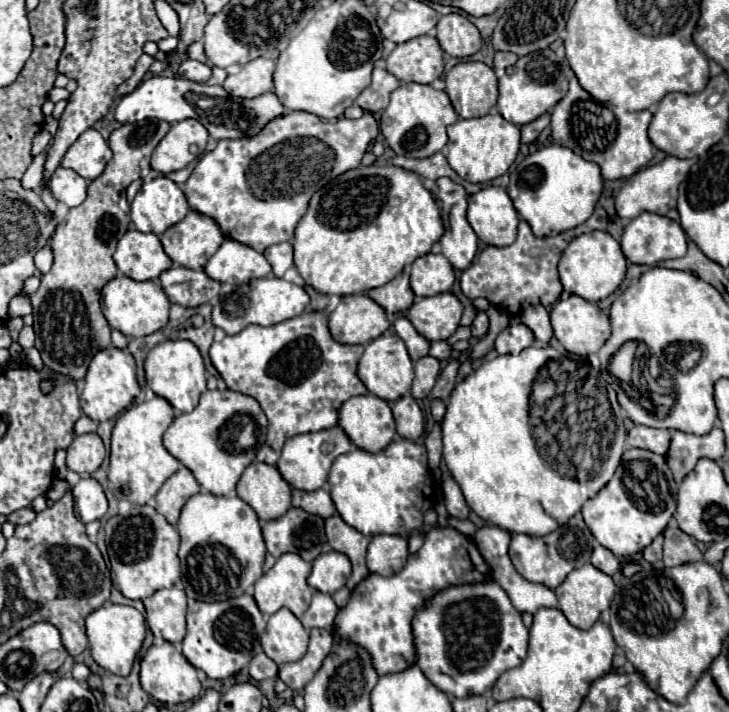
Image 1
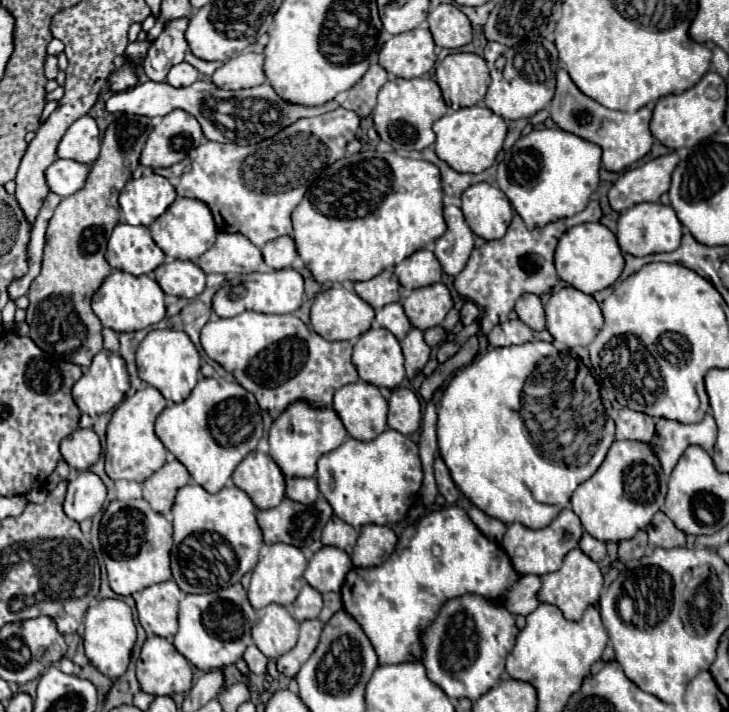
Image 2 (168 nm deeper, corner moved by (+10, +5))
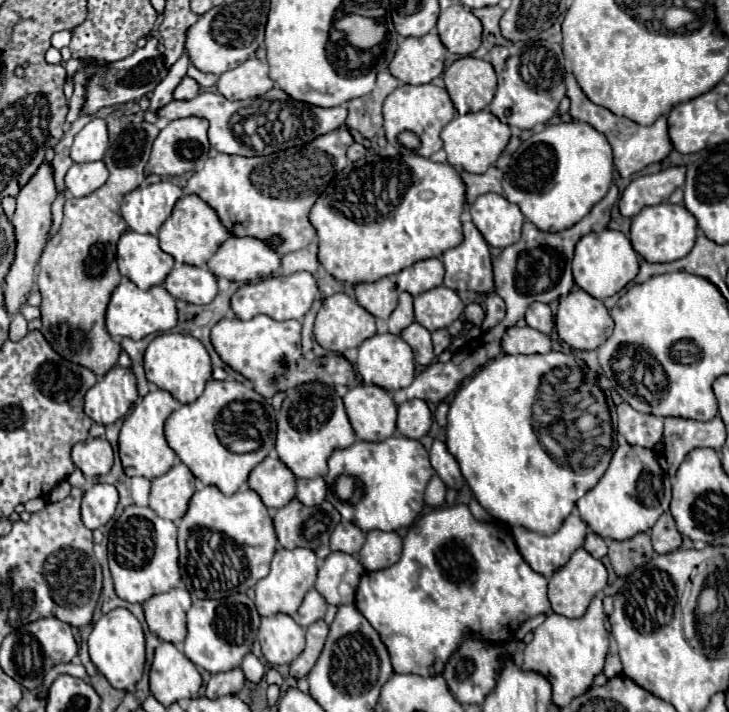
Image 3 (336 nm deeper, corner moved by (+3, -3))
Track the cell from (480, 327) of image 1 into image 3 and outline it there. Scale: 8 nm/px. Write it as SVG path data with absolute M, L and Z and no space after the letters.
M473 302L473 304L467 304L467 306L465 306L465 320L467 320L467 322L471 322L471 324L475 324L475 326L481 326L483 318L485 318L485 312L483 312L481 304Z

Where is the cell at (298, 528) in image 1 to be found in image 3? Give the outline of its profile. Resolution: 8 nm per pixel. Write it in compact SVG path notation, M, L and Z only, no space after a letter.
M293 498L287 506L277 508L273 512L273 524L283 548L311 548L329 544L331 522L333 530L339 524L341 514L327 502L327 512L319 506L303 506L297 498Z

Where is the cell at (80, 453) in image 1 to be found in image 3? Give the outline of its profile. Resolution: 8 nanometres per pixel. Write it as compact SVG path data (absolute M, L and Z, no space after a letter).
M87 438L73 446L73 462L87 476L105 476L113 466L113 448L105 438Z

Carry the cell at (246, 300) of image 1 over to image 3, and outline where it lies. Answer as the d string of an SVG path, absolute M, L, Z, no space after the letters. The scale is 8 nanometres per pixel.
M295 272L291 276L273 276L273 278L267 278L263 282L257 282L257 284L245 284L241 286L235 296L231 298L231 308L233 312L237 314L237 318L241 320L249 320L257 314L265 314L265 316L271 316L275 320L301 320L315 296L317 296L317 282L313 278L311 272Z

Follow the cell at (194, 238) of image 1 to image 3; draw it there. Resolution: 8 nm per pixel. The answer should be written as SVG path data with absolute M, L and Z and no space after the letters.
M187 194L177 200L173 214L163 222L157 238L159 238L161 250L171 254L175 262L191 264L191 266L205 266L209 258L217 252L217 248L229 238L229 232L207 202L203 202L197 194Z

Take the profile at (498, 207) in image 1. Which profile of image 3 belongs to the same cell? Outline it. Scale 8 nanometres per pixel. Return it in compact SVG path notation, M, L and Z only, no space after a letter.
M483 194L469 208L473 224L479 228L489 246L507 248L521 236L523 214L519 206L507 202L501 194Z

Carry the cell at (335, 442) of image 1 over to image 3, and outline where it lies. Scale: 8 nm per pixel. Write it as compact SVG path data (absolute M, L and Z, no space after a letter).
M307 382L287 390L277 418L277 452L281 462L297 478L319 478L327 474L327 458L335 448L347 448L355 442L355 432L343 408L343 398L333 386Z

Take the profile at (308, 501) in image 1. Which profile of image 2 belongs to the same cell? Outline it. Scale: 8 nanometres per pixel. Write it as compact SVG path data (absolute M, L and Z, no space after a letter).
M288 478L286 496L296 502L316 502L320 496L316 478Z

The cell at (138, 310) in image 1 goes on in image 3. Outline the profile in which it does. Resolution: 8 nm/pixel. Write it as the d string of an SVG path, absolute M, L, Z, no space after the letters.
M123 278L121 284L115 288L107 308L107 332L111 336L127 336L133 340L141 340L155 332L167 332L177 324L175 310L175 298L171 298L171 294L167 294L163 286L153 286L143 292L131 280Z

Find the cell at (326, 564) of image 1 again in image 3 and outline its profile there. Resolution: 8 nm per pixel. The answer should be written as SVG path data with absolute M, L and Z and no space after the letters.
M331 552L319 568L315 590L319 590L319 594L329 604L335 604L335 606L353 604L359 578L363 572L365 570L355 556Z

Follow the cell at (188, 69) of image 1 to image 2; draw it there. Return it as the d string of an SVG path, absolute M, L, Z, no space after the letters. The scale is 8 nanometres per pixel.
M180 62L180 64L176 64L176 66L172 66L170 68L170 72L168 72L168 84L172 84L172 86L176 86L176 88L180 88L180 86L190 86L190 84L194 84L196 80L198 80L198 70L194 68L194 66L190 66L188 62Z

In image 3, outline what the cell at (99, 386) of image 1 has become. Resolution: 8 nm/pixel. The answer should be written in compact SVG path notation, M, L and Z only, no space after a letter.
M111 368L87 394L85 414L97 424L113 424L123 418L137 400L135 376L129 368Z

